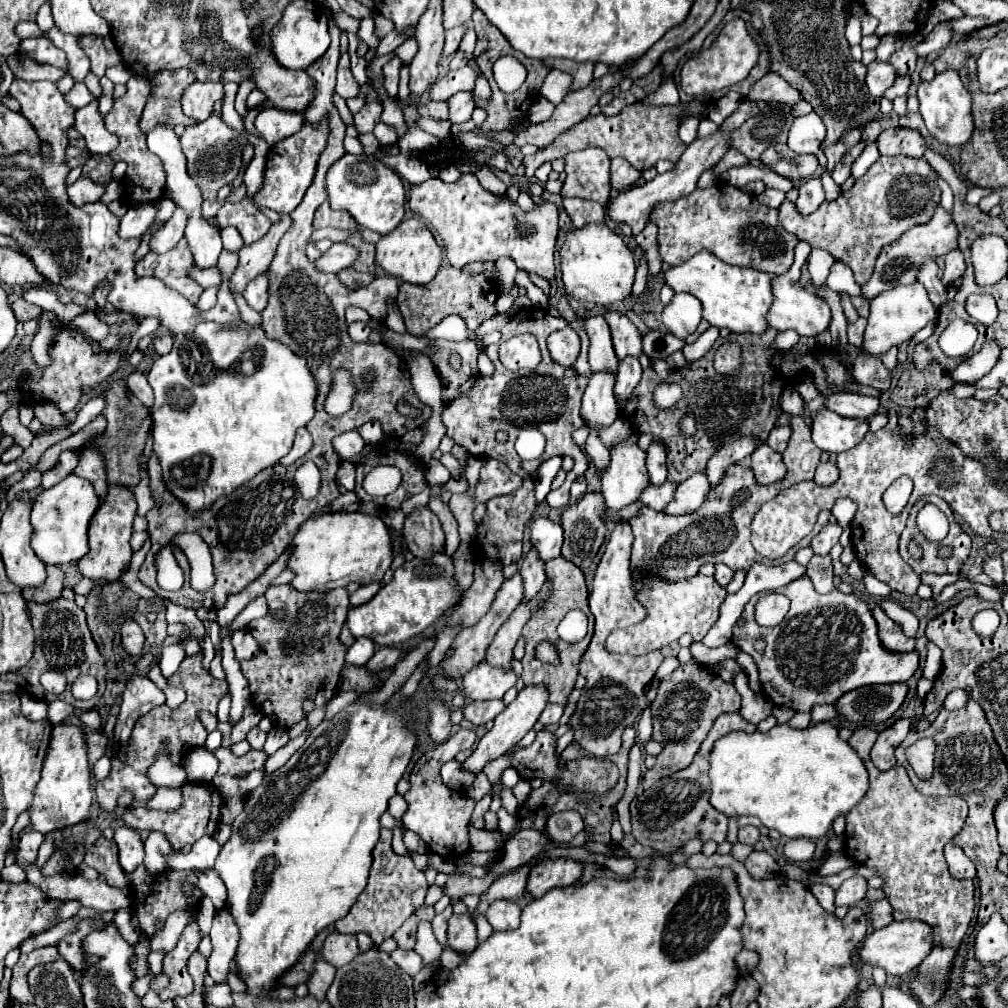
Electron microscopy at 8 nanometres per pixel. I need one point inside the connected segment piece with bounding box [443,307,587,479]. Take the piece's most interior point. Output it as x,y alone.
550,394

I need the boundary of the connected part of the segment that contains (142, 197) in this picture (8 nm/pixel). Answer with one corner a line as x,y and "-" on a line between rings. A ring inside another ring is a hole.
133,75
127,81
127,93
121,99
115,99
113,109
105,115
105,129
115,133
119,137
119,147
111,153
115,161
127,161
127,173
123,179
123,189
129,193
129,201
139,205
145,201
157,201
163,195
165,187
165,169
161,165
161,159
155,153
149,153
145,145
145,135
139,131
139,117
149,97
149,81
143,77

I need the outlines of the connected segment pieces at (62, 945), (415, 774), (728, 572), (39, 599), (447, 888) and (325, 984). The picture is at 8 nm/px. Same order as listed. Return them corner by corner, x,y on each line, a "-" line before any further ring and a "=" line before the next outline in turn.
97,919
97,921
83,921
79,925
79,931
75,935
67,935
59,941
57,949
61,953
63,959
67,959
71,963
71,967
75,971
81,971
83,969
83,955
81,955
81,939
91,933
91,929
97,929
97,927
103,927
103,921
=
459,729
455,735
451,735
447,741
437,745
435,749
427,751
419,761
415,763
411,771
411,789
405,793
405,801
409,803
407,813
403,815
403,825
411,831
415,831
429,847
429,851
441,855
441,857
461,857
469,851
469,821
475,807
475,799
467,797
461,791
455,791
447,787
441,777
439,769
443,763
451,761
459,751
473,747
477,741
475,731
471,729
=
717,563
717,565
715,565
715,575
713,575
713,577
717,579
717,583
719,583
721,587
725,587
725,585
733,579
733,573
735,573
735,571
733,571
733,569
729,569
727,565
=
47,565
47,581
43,587
37,589
25,589
23,597
25,601
35,601
35,603
49,603
55,599
61,599
63,591
63,573
57,565
=
487,873
484,878
452,874
444,885
444,893
450,898
462,898
472,894
480,896
499,877
493,873
=
321,957
321,961
319,961
317,967
315,967
313,977
311,977
309,983
307,983
309,993
313,993
313,997
317,997
317,999
325,999
325,993
327,993
329,985
333,983
333,977
335,977
335,967
331,967
331,965

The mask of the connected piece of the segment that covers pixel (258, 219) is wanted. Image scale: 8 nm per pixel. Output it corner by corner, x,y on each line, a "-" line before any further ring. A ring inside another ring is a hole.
247,197
239,205
229,205
229,203
223,205
217,213
217,221
219,227
233,225
241,233
243,245
255,243
271,227
271,221
257,207
253,207
253,203

